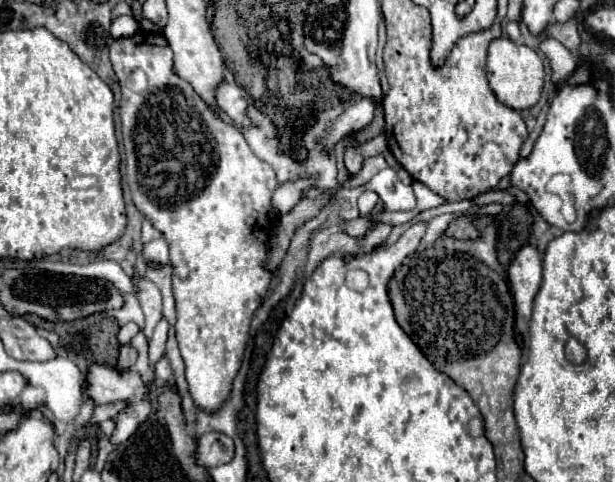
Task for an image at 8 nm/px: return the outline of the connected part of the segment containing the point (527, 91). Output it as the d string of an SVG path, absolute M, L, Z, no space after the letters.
M498 37L488 47L486 71L488 71L490 89L494 91L496 99L500 103L504 103L506 107L522 111L522 109L530 109L532 105L538 103L542 83L544 83L544 65L534 49L530 49L526 45L518 45L508 37Z

